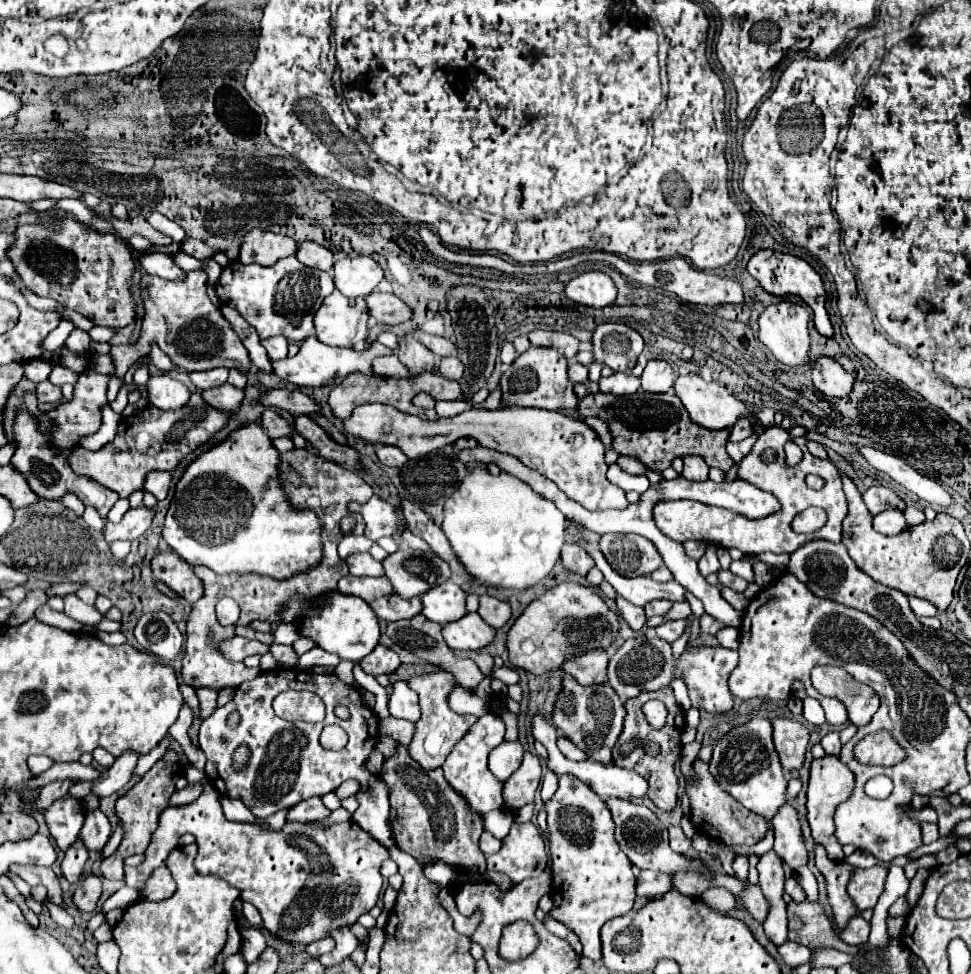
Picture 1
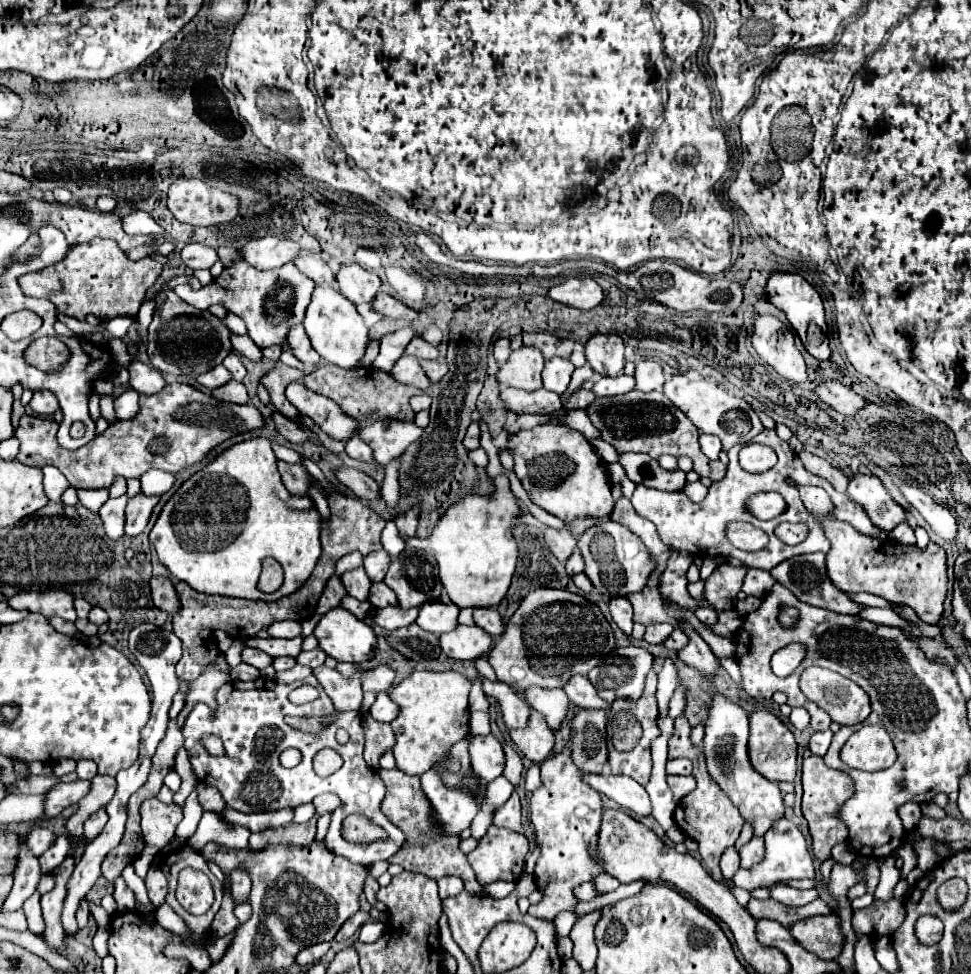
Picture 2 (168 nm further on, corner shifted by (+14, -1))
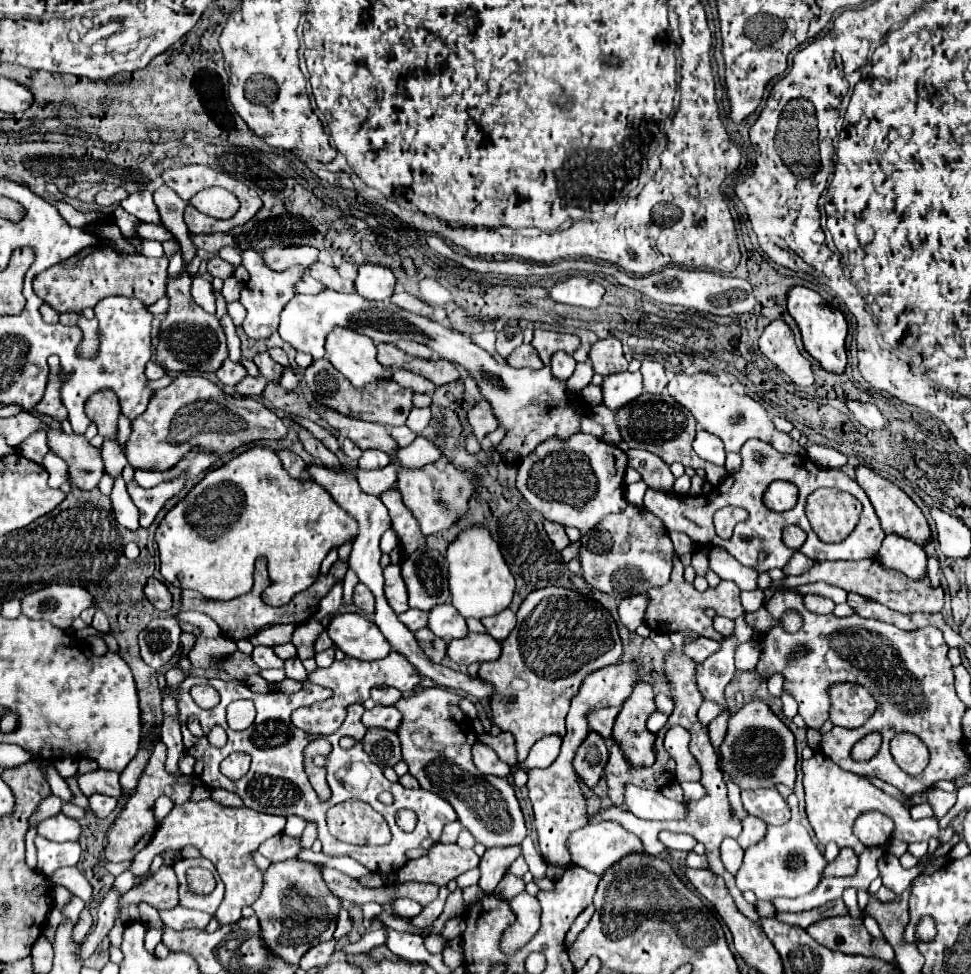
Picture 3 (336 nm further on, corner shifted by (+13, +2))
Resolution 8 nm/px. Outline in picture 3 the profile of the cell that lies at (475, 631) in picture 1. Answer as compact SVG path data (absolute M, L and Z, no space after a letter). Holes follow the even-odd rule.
M468 634L462 640L452 640L448 646L450 660L458 664L482 664L498 660L502 654L502 646L490 634Z

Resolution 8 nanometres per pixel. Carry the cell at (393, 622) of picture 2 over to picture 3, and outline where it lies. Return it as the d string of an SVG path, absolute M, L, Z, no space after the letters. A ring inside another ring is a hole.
M410 608L408 612L404 612L404 614L400 614L398 618L400 618L400 622L404 622L412 632L428 626L428 614L426 614L426 612L412 610L412 608Z

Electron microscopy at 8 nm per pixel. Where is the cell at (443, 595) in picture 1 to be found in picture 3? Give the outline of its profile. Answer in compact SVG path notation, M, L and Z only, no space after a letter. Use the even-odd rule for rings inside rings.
M440 604L438 608L430 610L430 624L428 628L444 638L444 640L454 640L454 638L464 638L468 634L466 620L458 616L458 610L452 604Z

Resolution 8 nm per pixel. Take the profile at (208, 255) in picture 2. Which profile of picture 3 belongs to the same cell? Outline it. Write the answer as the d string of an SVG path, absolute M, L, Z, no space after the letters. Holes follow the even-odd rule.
M212 258L212 260L208 262L208 272L210 272L212 276L216 276L216 278L228 280L230 276L234 276L234 266L228 264L228 262L222 260L222 258Z

